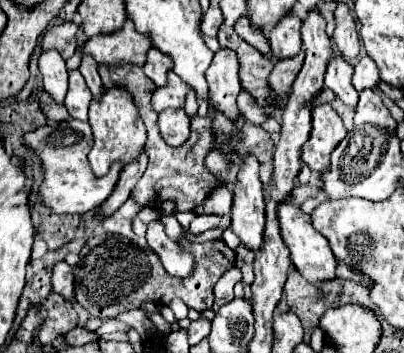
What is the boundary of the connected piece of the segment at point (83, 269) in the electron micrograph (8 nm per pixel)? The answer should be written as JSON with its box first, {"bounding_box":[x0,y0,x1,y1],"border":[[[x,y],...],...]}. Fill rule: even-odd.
{"bounding_box":[74,233,234,319],"border":[[[102,233],[92,237],[80,251],[80,261],[74,267],[74,299],[80,307],[84,307],[94,319],[112,319],[132,307],[140,307],[144,301],[164,303],[168,305],[174,297],[182,299],[188,307],[204,313],[214,305],[214,285],[216,281],[234,267],[234,251],[226,247],[224,241],[208,241],[208,243],[192,243],[190,239],[180,239],[182,249],[190,249],[194,253],[194,273],[190,277],[170,277],[166,269],[162,269],[162,261],[150,249],[138,247],[134,241],[128,241],[116,233]]]}

